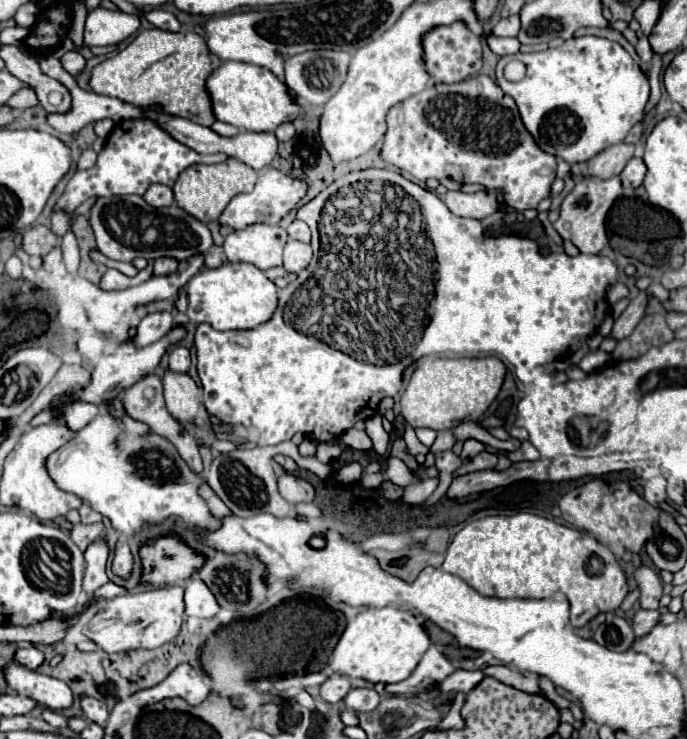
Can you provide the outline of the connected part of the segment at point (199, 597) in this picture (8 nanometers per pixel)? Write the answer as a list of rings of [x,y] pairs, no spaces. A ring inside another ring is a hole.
[[[202,580],[188,582],[184,602],[186,602],[186,616],[214,618],[220,612],[220,604],[216,602],[214,594]]]

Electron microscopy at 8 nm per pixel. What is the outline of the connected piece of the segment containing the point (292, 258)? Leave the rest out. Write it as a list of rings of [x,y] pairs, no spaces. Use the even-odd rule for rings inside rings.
[[[290,240],[284,248],[284,268],[288,272],[300,272],[304,270],[312,260],[312,248],[310,244]]]

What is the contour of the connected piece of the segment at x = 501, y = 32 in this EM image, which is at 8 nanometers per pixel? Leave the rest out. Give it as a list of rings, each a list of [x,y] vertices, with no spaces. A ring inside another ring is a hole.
[[[508,16],[508,18],[500,20],[492,30],[492,34],[496,34],[496,36],[516,36],[518,32],[520,32],[520,18],[518,16]]]

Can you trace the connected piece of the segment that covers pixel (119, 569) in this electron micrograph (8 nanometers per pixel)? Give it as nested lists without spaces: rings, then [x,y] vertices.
[[[126,540],[118,542],[116,546],[116,554],[114,554],[114,566],[112,570],[120,576],[128,576],[130,574],[130,568],[132,568],[132,554],[130,554],[130,548],[126,544]]]

